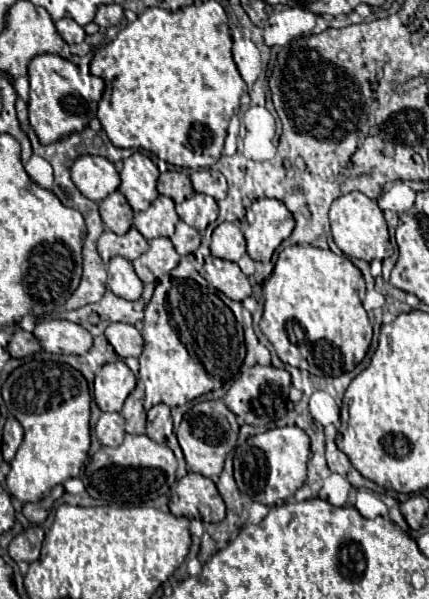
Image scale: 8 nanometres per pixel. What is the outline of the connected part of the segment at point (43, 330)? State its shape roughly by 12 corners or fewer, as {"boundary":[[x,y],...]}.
{"boundary":[[69,320],[35,324],[51,354],[87,354],[91,334]]}

